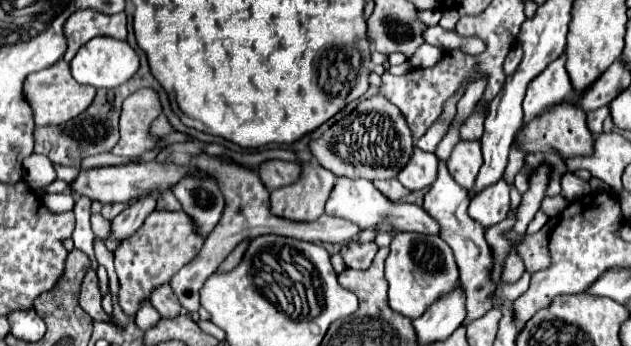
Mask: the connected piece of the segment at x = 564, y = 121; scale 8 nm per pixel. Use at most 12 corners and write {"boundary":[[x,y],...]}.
{"boundary":[[562,101],[524,123],[522,153],[552,149],[562,159],[590,155],[586,113]]}

